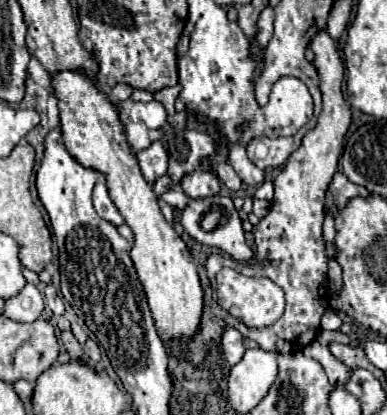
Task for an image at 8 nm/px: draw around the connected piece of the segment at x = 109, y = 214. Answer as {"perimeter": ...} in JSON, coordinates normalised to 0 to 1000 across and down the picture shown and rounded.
{"perimeter":[[[253,424],[248,448],[243,448],[243,501],[248,501],[258,525],[279,530],[295,545],[310,545],[320,535],[315,520],[305,520],[305,506],[300,506],[300,496],[289,492],[289,482],[279,472],[279,458],[274,458],[274,443],[269,443],[269,424]]]}

